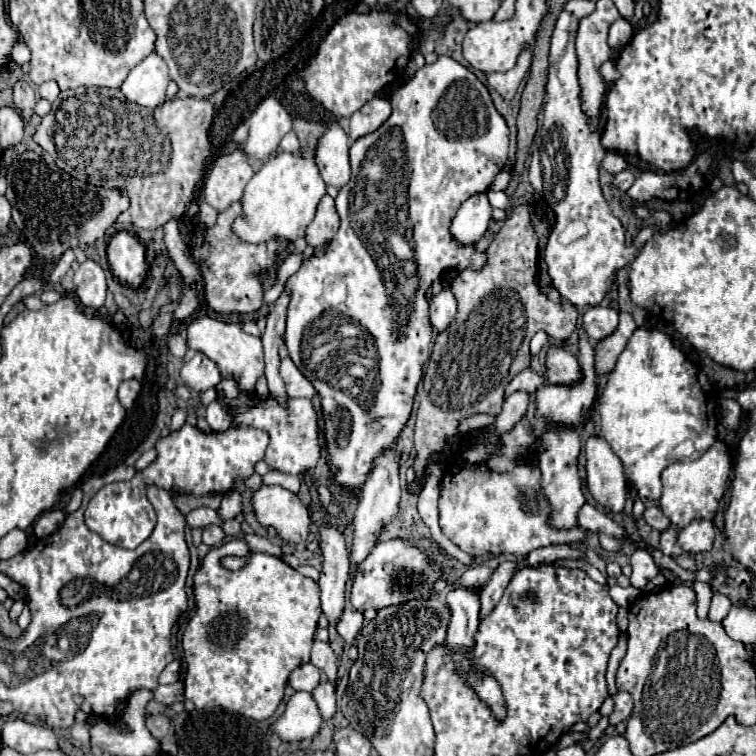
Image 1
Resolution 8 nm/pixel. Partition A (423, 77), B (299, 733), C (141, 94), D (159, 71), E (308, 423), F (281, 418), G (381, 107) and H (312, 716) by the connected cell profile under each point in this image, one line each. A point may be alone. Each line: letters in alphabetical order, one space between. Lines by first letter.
A
B H
C D
E F
G

